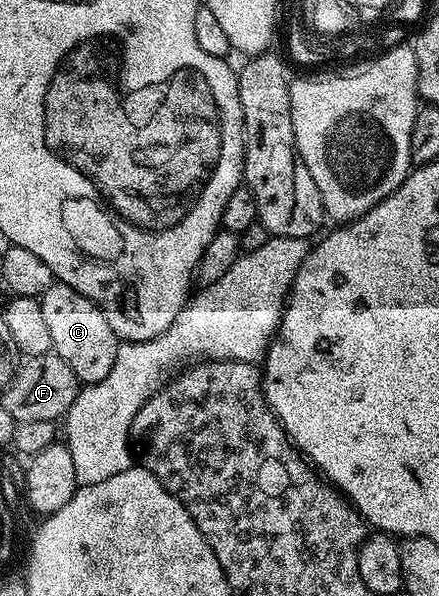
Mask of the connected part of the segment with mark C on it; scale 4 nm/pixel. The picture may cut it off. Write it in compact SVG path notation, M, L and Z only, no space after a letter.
M57 281L44 289L40 302L52 337L53 354L59 355L68 364L79 384L104 381L104 377L108 377L108 369L112 369L112 361L116 361L120 342L112 325L108 325L108 317L104 312L88 297L76 293L76 289L67 283Z

